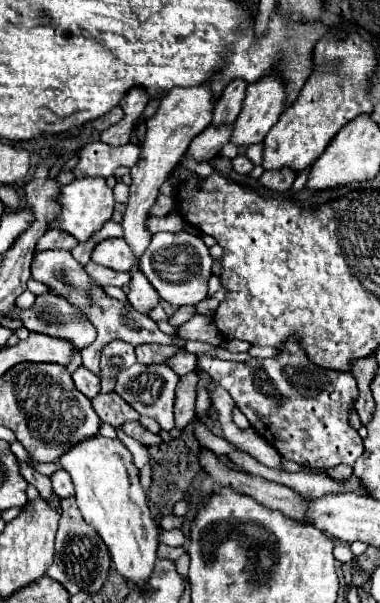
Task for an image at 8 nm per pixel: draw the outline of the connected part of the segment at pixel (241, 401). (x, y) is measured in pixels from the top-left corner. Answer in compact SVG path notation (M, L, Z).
M281 353L275 359L251 359L247 363L221 361L209 355L197 355L199 367L217 379L229 391L237 407L251 421L251 427L269 441L285 459L291 459L311 471L327 471L341 463L353 465L363 453L363 439L349 425L349 409L355 403L357 383L351 373L323 369L319 391L291 391L291 373L295 363Z

